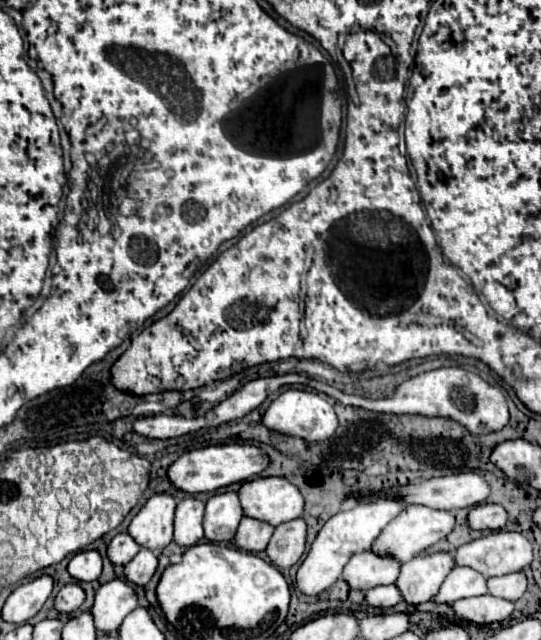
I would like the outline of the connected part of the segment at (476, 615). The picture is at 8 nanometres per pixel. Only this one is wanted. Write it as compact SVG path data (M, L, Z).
M492 594L476 596L476 598L462 598L452 604L454 612L472 624L494 624L510 620L514 612L514 602L496 598Z

